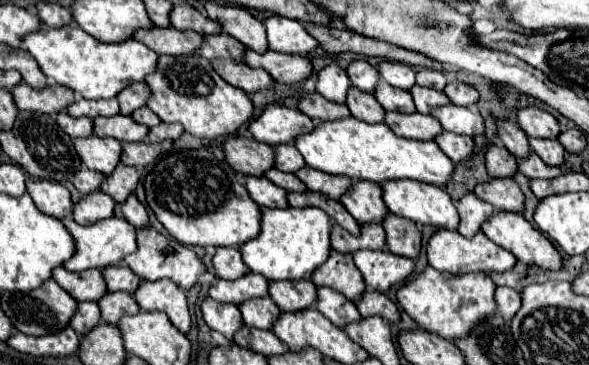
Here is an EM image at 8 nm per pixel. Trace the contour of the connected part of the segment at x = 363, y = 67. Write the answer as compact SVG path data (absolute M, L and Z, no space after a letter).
M353 61L347 67L347 75L349 75L351 83L365 93L375 93L375 87L381 79L379 71L373 65L369 65L367 61Z

